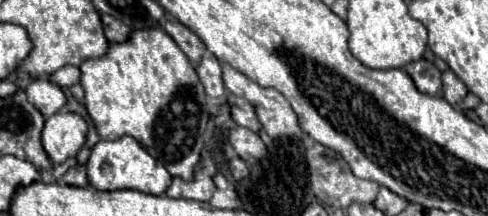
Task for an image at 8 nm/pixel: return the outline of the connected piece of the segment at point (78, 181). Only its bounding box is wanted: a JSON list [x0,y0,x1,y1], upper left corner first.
[64,164,88,188]

